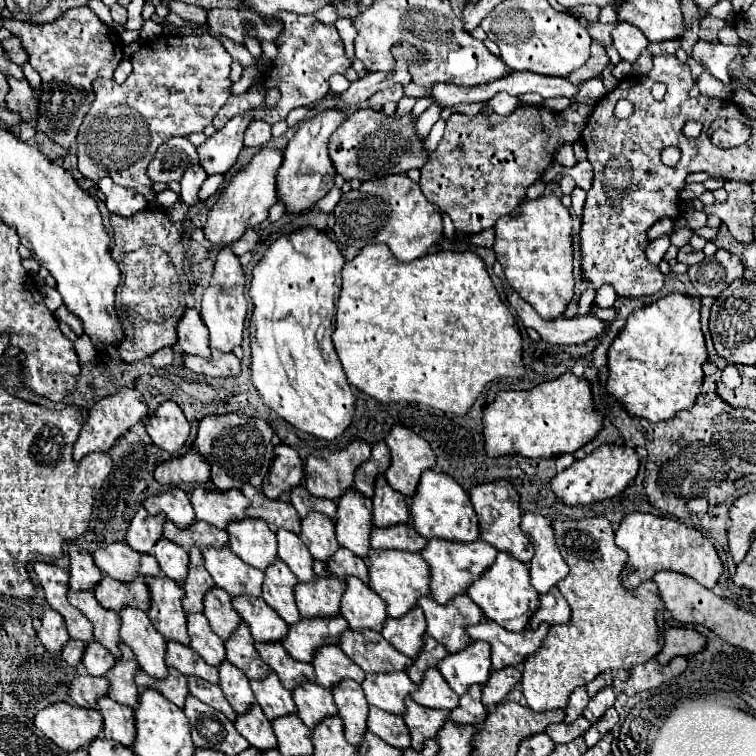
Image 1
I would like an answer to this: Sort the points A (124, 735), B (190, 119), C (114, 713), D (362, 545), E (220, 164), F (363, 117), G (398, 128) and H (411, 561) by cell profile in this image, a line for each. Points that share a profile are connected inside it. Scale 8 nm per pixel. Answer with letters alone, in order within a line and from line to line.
A C
B
D
E
F G
H

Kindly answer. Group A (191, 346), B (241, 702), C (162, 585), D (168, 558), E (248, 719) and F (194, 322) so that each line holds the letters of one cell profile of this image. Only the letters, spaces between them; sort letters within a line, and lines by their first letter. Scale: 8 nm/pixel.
A F
B
C
D
E

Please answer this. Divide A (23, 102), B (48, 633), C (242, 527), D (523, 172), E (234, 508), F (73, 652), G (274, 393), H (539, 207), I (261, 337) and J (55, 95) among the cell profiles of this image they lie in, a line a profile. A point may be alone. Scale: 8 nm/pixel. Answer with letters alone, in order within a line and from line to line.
A
B
C
D
E
F
G I
H
J

